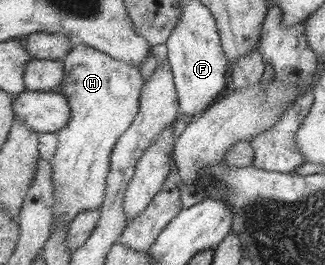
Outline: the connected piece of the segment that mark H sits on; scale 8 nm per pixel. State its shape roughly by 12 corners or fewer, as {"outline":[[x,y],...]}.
{"outline":[[76,40],[49,161],[52,225],[99,209],[133,121],[137,67]]}

